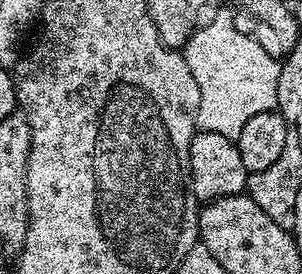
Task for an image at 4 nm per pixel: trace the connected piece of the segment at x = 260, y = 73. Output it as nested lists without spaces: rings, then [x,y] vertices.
[[[214,24],[208,25],[207,28],[202,26],[187,40],[184,55],[188,62],[188,70],[192,70],[192,78],[196,78],[200,86],[197,127],[201,131],[224,134],[224,138],[237,141],[240,130],[244,130],[244,122],[248,122],[248,118],[253,118],[255,114],[273,112],[279,107],[278,83],[282,65],[280,60],[268,54],[252,35],[237,30],[225,32]]]

